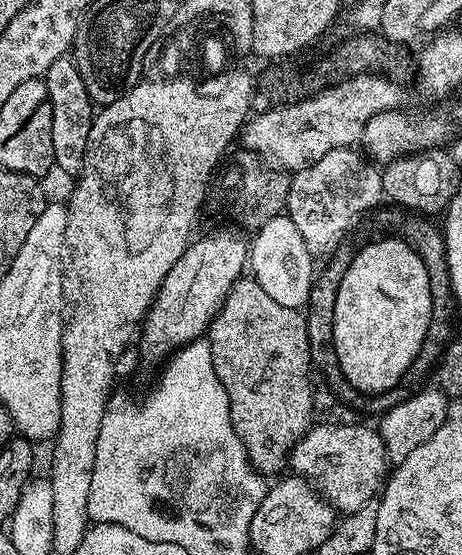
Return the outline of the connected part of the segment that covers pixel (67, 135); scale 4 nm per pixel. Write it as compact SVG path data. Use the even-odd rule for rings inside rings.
M71 55L58 58L50 70L42 77L46 90L50 94L50 135L54 137L55 167L64 172L79 173L84 167L84 155L92 129L94 101L86 90L86 82L82 82L82 74L78 74L78 66Z

